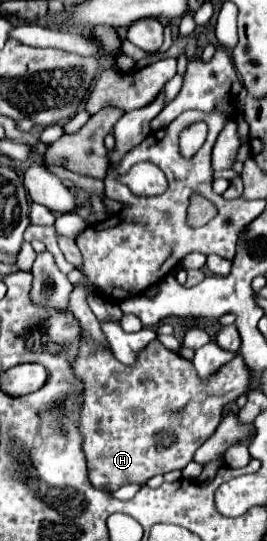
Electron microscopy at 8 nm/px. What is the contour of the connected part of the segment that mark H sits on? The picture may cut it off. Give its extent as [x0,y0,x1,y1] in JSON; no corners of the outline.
[73,329,249,493]

